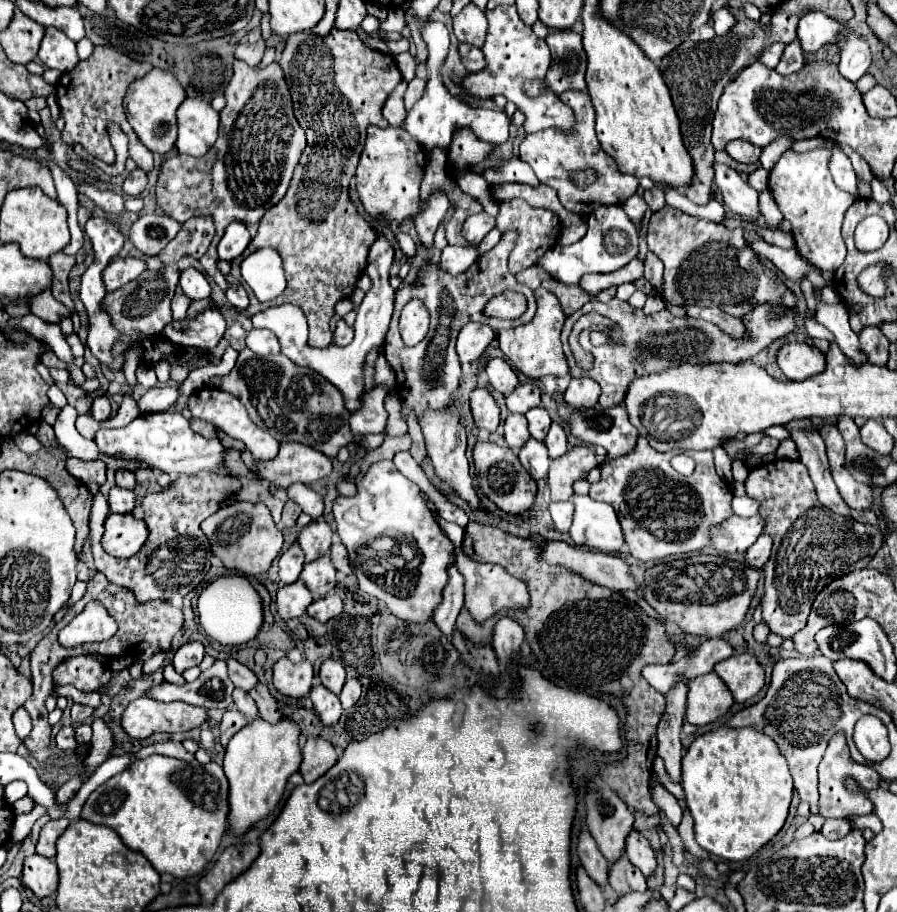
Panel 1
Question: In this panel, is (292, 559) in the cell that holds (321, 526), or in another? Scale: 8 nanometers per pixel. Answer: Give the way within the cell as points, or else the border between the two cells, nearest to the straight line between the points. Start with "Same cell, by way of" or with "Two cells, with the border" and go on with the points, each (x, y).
Two cells, with the border (296, 543), (299, 543), (299, 546), (303, 549), (303, 552), (305, 553), (306, 563)

